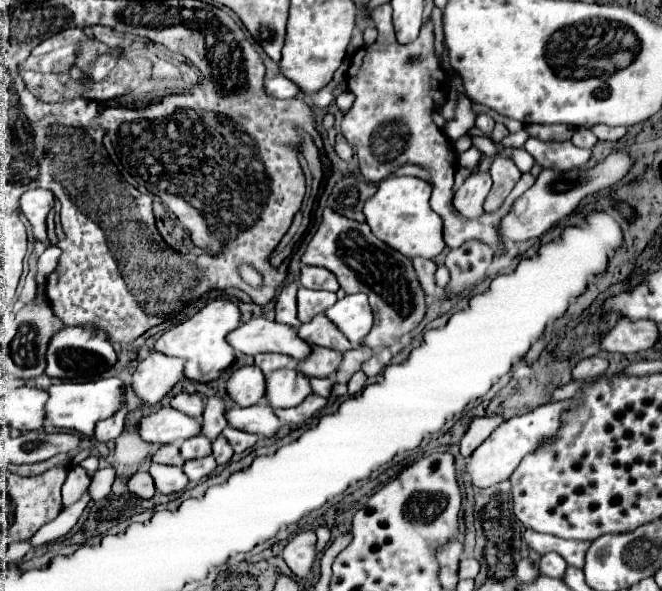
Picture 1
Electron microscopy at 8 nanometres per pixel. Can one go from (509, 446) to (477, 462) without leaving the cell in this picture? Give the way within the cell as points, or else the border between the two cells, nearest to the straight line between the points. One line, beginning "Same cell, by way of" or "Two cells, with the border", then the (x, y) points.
Same cell, by way of (493, 459)

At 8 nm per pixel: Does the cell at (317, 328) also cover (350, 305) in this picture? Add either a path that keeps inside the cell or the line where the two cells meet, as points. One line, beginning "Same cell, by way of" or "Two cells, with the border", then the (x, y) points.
Two cells, with the border (324, 313), (325, 316), (331, 322), (333, 322), (333, 324), (337, 326), (337, 328), (349, 339), (349, 342), (352, 342), (352, 345), (354, 347)

